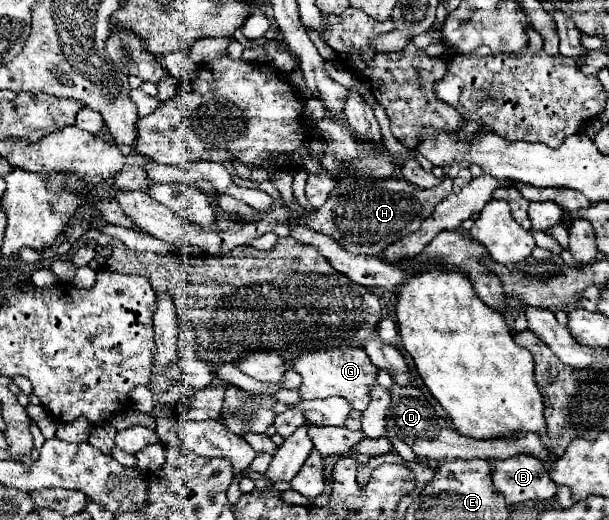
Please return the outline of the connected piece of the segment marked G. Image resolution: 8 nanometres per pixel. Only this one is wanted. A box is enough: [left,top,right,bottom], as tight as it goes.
[292,347,378,411]

